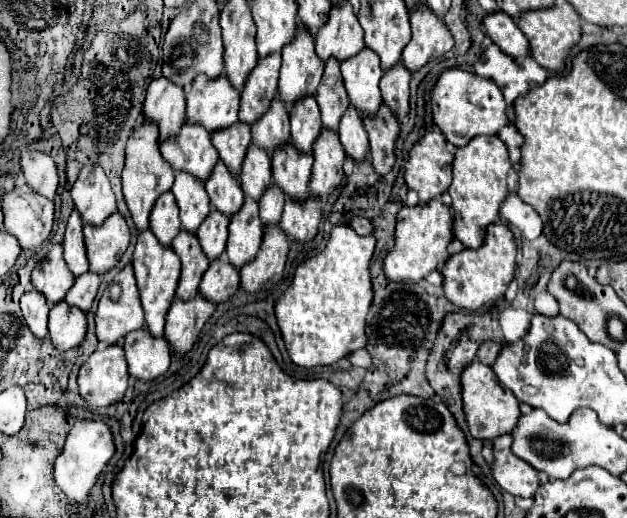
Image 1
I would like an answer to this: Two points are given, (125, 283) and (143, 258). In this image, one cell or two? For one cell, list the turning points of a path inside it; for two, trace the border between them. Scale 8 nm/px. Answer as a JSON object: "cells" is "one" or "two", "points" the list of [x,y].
{"cells":"two","points":[[132,263],[134,274],[137,280],[137,287],[140,293],[141,303],[143,306],[143,311],[145,314],[145,327]]}

